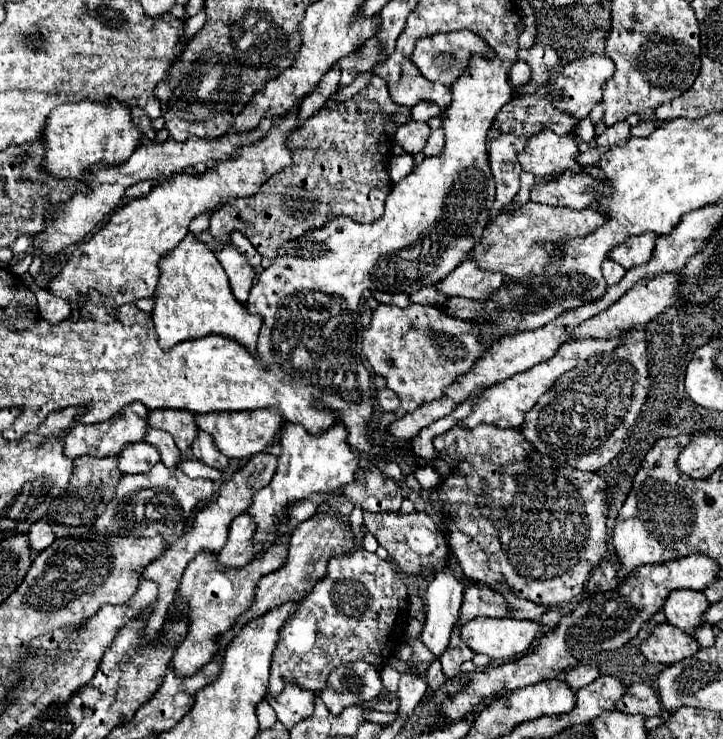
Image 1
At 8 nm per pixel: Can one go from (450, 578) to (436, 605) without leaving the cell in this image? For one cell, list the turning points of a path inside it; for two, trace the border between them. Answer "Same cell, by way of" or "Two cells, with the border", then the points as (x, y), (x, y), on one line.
Same cell, by way of (444, 592)

